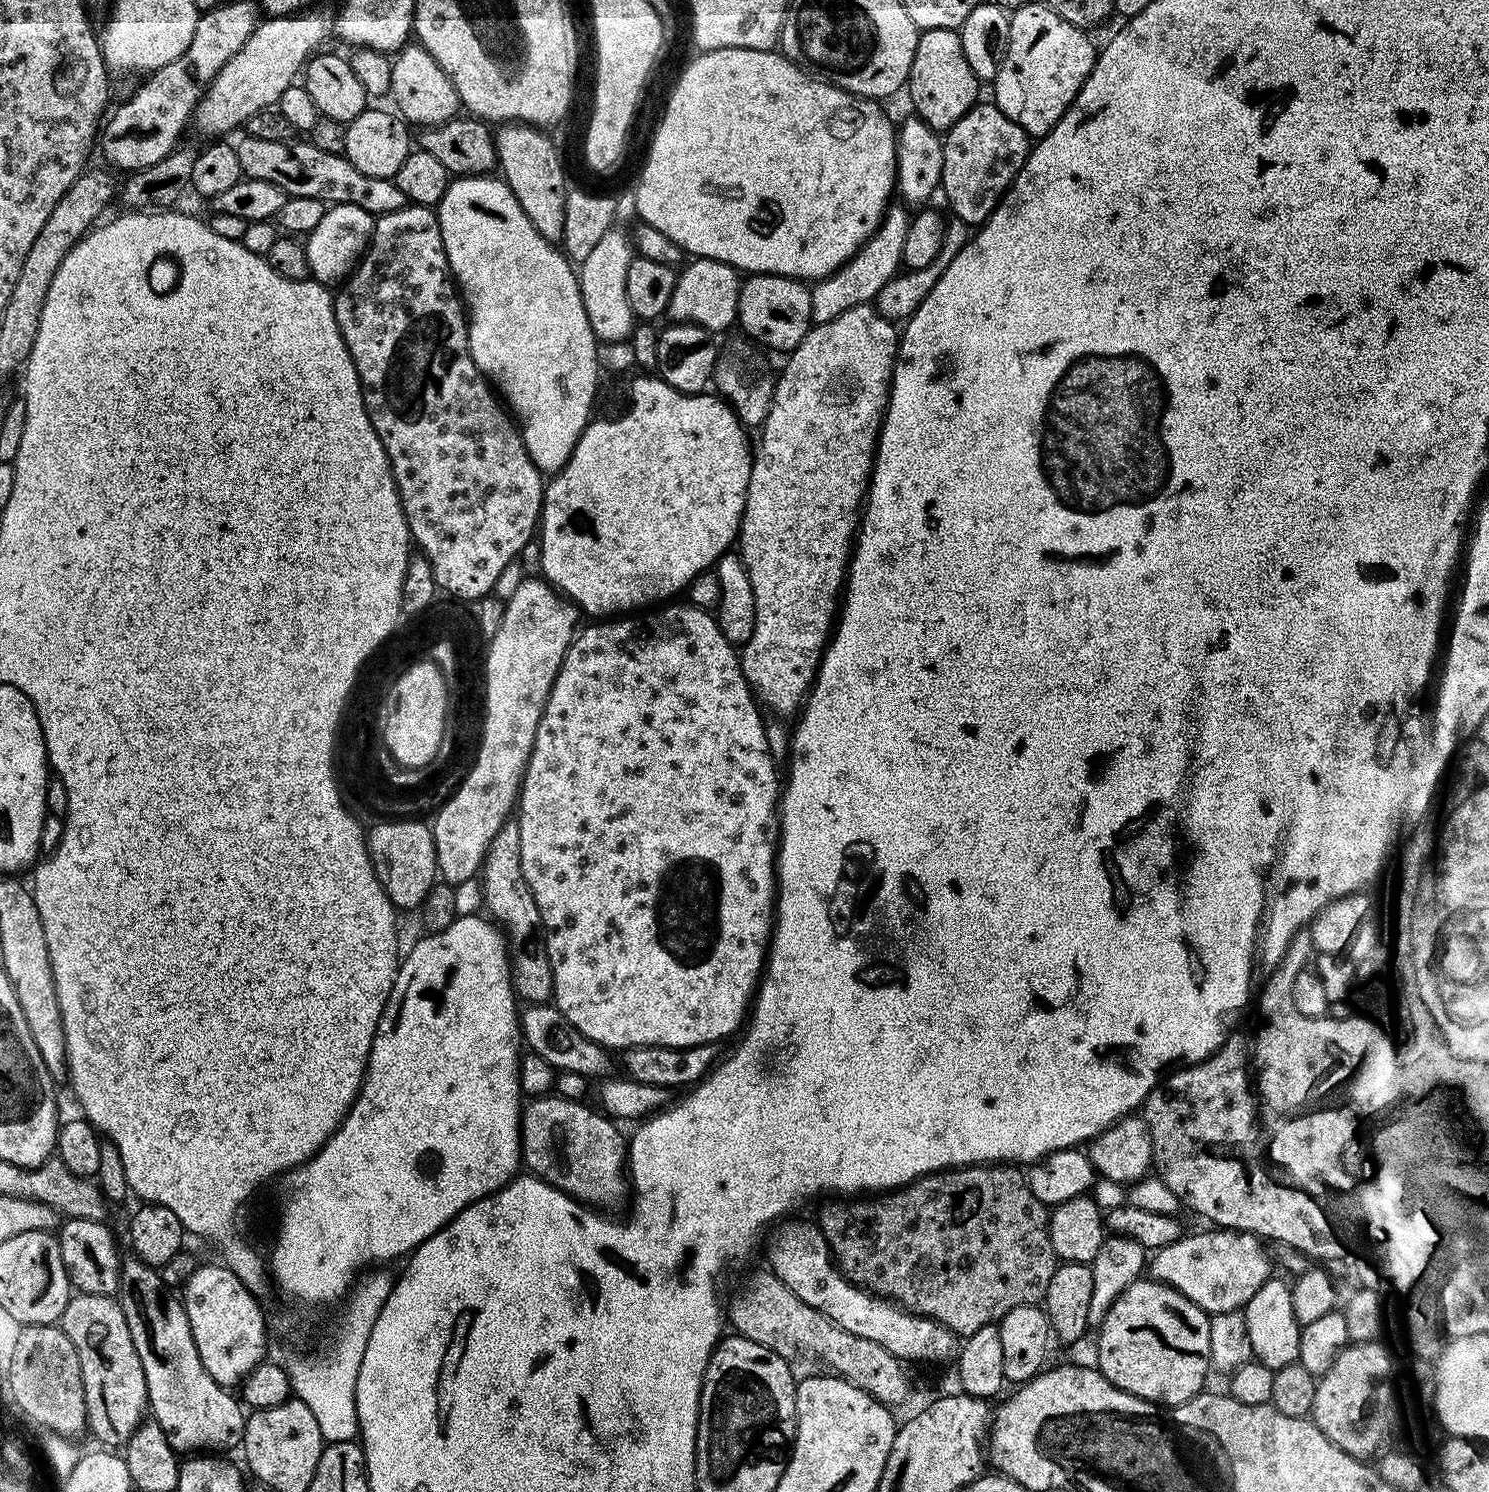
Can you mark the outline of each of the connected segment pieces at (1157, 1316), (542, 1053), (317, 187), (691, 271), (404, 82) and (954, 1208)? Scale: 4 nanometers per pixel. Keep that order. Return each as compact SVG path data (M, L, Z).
M1141 1278L1135 1280L1106 1310L1104 1320L1098 1325L1100 1337L1096 1340L1096 1360L1101 1374L1123 1392L1134 1394L1143 1400L1151 1400L1161 1406L1185 1404L1187 1400L1205 1391L1204 1379L1210 1373L1210 1316L1198 1305L1190 1302L1178 1290L1159 1280Z
M551 1003L529 1004L520 1013L520 1035L527 1051L538 1054L538 1058L546 1058L557 1073L570 1071L587 1078L604 1078L609 1075L608 1067L612 1060L609 1049L595 1044L586 1034L576 1029L562 1013Z
M249 135L243 139L241 144L235 145L235 150L244 176L250 180L272 182L288 196L318 198L328 206L358 206L359 209L368 211L373 218L402 210L410 203L406 194L398 190L395 179L370 178L370 174L362 174L362 170L358 170L358 166L354 166L345 155L326 154L326 150L318 150L318 146L311 142L266 142Z
M692 258L689 261L688 265L685 263L679 269L674 294L670 294L667 319L672 322L697 324L707 332L721 334L720 332L736 324L738 294L742 283L741 273L731 264L723 264L717 260Z
M418 42L409 43L407 46L395 53L392 60L392 73L390 74L390 100L393 100L395 111L409 125L431 126L433 124L445 124L447 120L461 111L462 105L450 78L434 62L434 58Z
M997 1162L991 1166L970 1164L967 1168L949 1168L943 1172L931 1172L928 1176L922 1176L902 1188L876 1194L871 1198L849 1199L852 1200L849 1204L844 1198L833 1200L836 1201L821 1210L818 1223L841 1274L850 1283L865 1288L874 1296L890 1300L908 1312L917 1312L919 1316L929 1316L939 1324L944 1324L951 1332L955 1332L957 1337L967 1338L970 1334L974 1334L974 1330L982 1330L982 1326L996 1324L1006 1313L1014 1310L1014 1306L1040 1304L1046 1294L1046 1286L1050 1286L1050 1278L1054 1278L1058 1261L1054 1254L1054 1246L1048 1237L1049 1209L1042 1202L1038 1202L1038 1198L1034 1198L1034 1190L1030 1190L1027 1175L1019 1167L1007 1162Z

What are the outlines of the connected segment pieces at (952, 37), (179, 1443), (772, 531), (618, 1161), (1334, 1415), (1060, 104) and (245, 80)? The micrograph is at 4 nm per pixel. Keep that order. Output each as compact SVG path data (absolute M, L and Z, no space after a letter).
M955 28L923 29L918 38L918 50L914 50L914 62L906 85L906 93L912 99L911 111L937 134L943 134L978 103L980 88L981 80L974 70L970 70L966 54L962 54L959 31Z
M135 1258L125 1259L121 1263L118 1299L122 1314L126 1314L126 1326L130 1326L130 1338L134 1338L134 1350L138 1350L138 1358L146 1374L151 1419L162 1426L170 1446L180 1454L188 1454L193 1450L224 1450L220 1448L232 1448L235 1444L237 1447L244 1438L245 1409L241 1401L237 1397L236 1401L229 1389L214 1382L206 1366L202 1366L202 1358L198 1358L198 1346L194 1346L194 1334L190 1330L183 1299L163 1284L157 1269Z
M871 303L854 306L846 310L830 322L822 322L811 328L798 342L793 352L787 353L784 369L774 380L772 389L772 405L759 429L760 445L757 443L752 457L752 473L750 486L746 494L744 517L740 523L738 537L738 555L743 560L748 577L750 590L754 592L754 634L750 634L747 644L743 645L740 656L740 668L748 679L748 686L752 689L755 699L768 712L780 718L788 718L792 711L795 713L807 697L812 681L816 679L816 669L820 666L820 657L830 639L834 628L834 621L838 616L838 601L842 596L842 589L846 583L846 573L850 553L854 548L854 537L858 531L862 505L866 500L866 493L872 475L872 462L876 454L876 442L880 438L880 425L884 422L884 409L888 406L888 389L892 379L892 366L896 362L898 347L898 328L891 320L883 317Z
M545 1094L529 1099L520 1114L520 1154L522 1164L531 1175L554 1185L568 1196L597 1210L616 1208L630 1192L626 1175L626 1140L620 1137L613 1121L595 1107L587 1108L580 1100L569 1100L557 1094Z
M1379 1338L1349 1343L1342 1354L1334 1358L1334 1366L1317 1379L1314 1390L1314 1406L1310 1413L1312 1423L1330 1438L1330 1442L1334 1442L1334 1446L1338 1446L1338 1450L1362 1461L1381 1451L1380 1443L1388 1428L1392 1404L1394 1408L1392 1379L1396 1376L1396 1356L1383 1342Z
M1029 2L1026 6L1015 9L1008 17L1008 45L1004 51L1004 57L1000 63L1000 69L996 75L994 83L991 85L994 95L994 102L1002 110L1002 114L1006 114L1006 118L1010 118L1010 122L1018 122L1018 126L1022 126L1022 130L1026 130L1029 137L1039 138L1045 136L1052 127L1062 118L1062 114L1066 114L1066 110L1074 102L1074 98L1082 90L1082 86L1086 82L1086 78L1090 74L1090 70L1096 65L1096 57L1098 55L1097 45L1092 45L1092 40L1087 31L1078 26L1074 26L1070 22L1066 22L1066 18L1062 18L1053 8L1048 7L1047 3Z
M305 10L295 16L274 16L264 18L257 23L256 28L246 38L246 46L222 66L222 70L212 80L208 88L204 91L203 98L198 102L194 117L194 128L208 138L224 138L227 132L232 132L235 128L239 129L254 114L265 111L269 106L279 105L282 94L297 83L302 69L308 63L310 57L321 47L327 36L330 36L330 20L320 12Z

